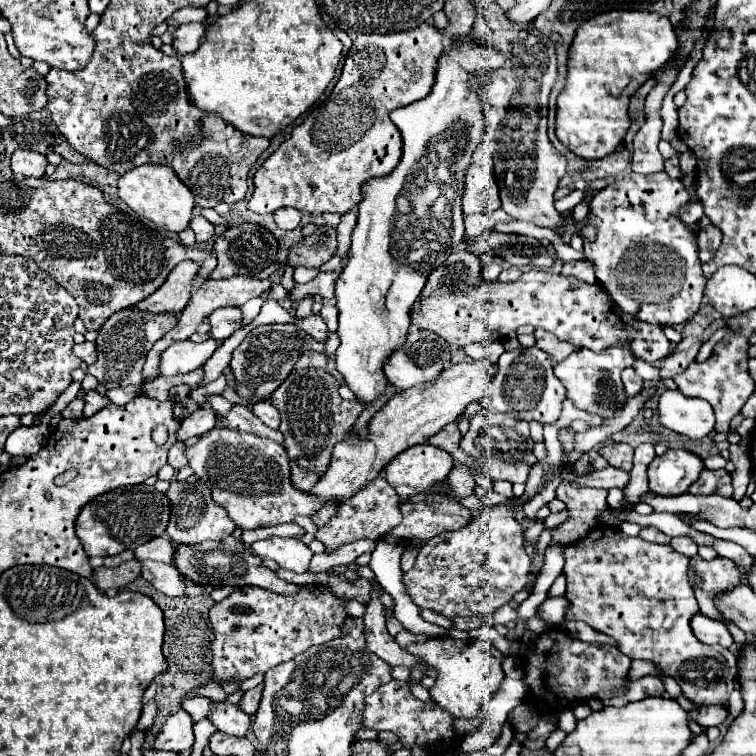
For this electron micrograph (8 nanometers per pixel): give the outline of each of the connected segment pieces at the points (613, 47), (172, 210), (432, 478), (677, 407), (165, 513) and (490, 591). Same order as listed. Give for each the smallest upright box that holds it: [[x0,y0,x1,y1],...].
[[557,10,677,160],[117,164,195,232],[385,444,453,500],[659,390,715,440],[77,484,171,556],[403,504,531,618]]

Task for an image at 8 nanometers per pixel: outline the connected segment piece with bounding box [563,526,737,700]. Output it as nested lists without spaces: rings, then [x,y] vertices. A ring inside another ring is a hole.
[[[597,526],[585,538],[577,540],[565,550],[563,576],[567,580],[565,598],[569,600],[565,620],[581,620],[593,630],[611,636],[617,642],[617,648],[631,660],[653,660],[661,666],[665,675],[677,680],[691,680],[677,682],[687,700],[695,696],[699,686],[707,688],[705,692],[727,690],[725,682],[717,682],[717,686],[705,686],[705,680],[693,680],[697,676],[725,676],[727,680],[735,682],[737,666],[733,654],[725,656],[727,672],[717,672],[713,666],[697,666],[695,670],[685,670],[685,674],[681,672],[685,662],[705,662],[709,658],[715,662],[715,650],[697,642],[691,632],[689,622],[693,614],[697,614],[699,606],[693,588],[689,586],[689,558],[675,552],[669,544],[653,544],[641,538],[625,536],[619,528]]]

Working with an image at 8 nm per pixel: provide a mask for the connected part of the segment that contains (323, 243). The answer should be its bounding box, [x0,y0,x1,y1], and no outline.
[287,226,337,268]

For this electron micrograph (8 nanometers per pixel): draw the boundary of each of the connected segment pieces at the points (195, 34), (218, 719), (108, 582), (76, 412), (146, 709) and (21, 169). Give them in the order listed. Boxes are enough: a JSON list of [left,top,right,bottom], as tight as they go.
[[173,22,207,56],[209,702,251,736],[93,560,141,590],[61,397,84,419],[135,702,157,730],[11,150,49,178]]

